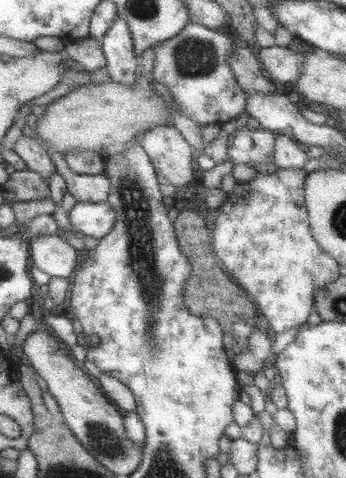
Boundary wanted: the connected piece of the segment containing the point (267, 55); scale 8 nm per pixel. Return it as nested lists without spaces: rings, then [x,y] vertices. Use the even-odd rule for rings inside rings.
[[[287,47],[264,48],[259,53],[262,66],[272,81],[282,85],[297,82],[302,66],[302,52],[292,52]]]

